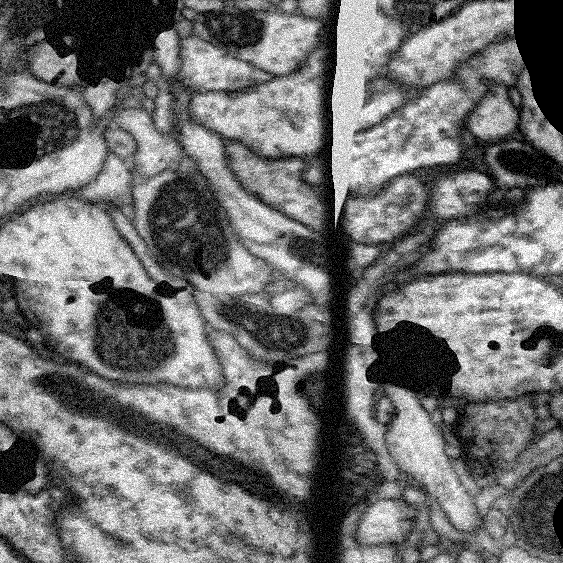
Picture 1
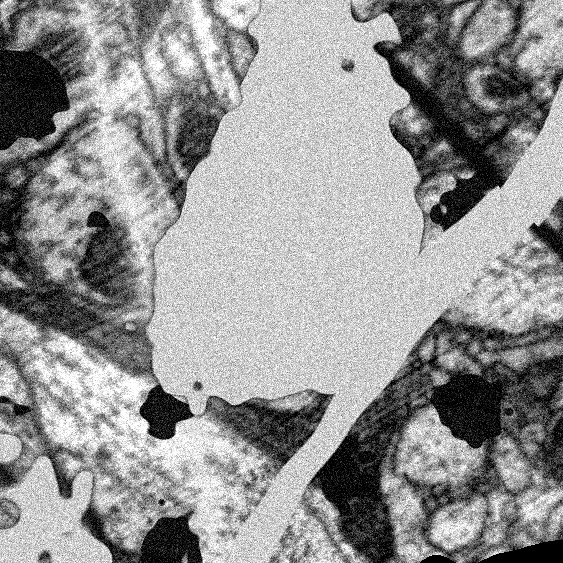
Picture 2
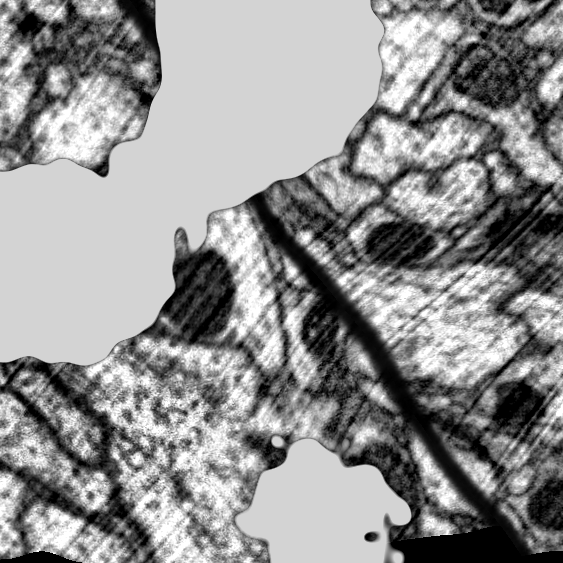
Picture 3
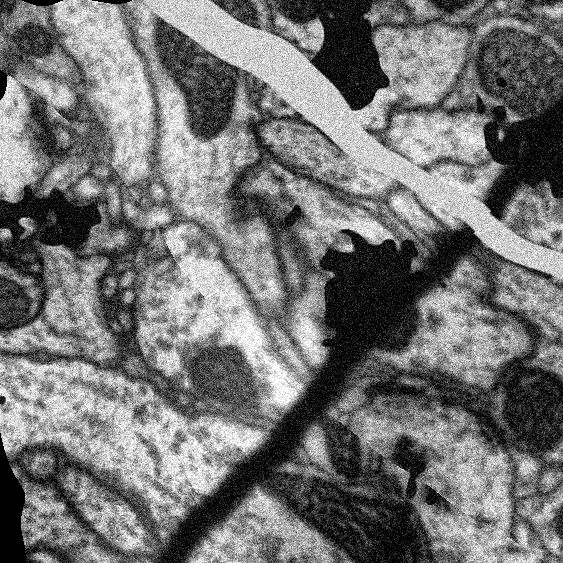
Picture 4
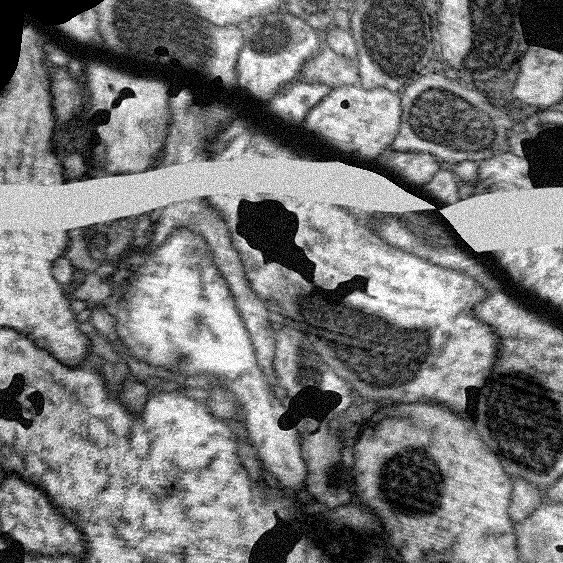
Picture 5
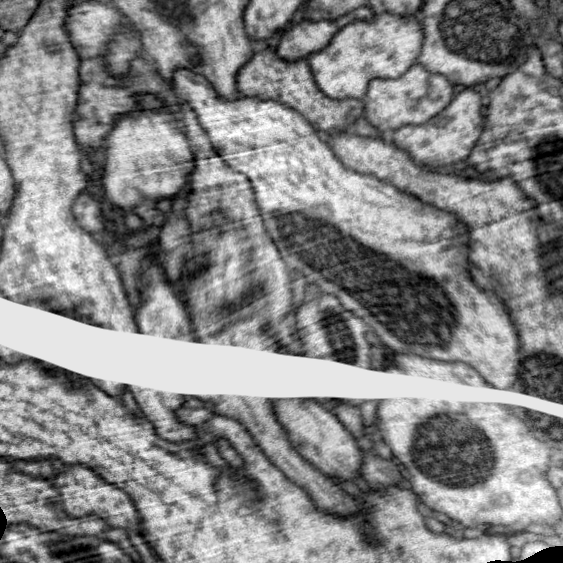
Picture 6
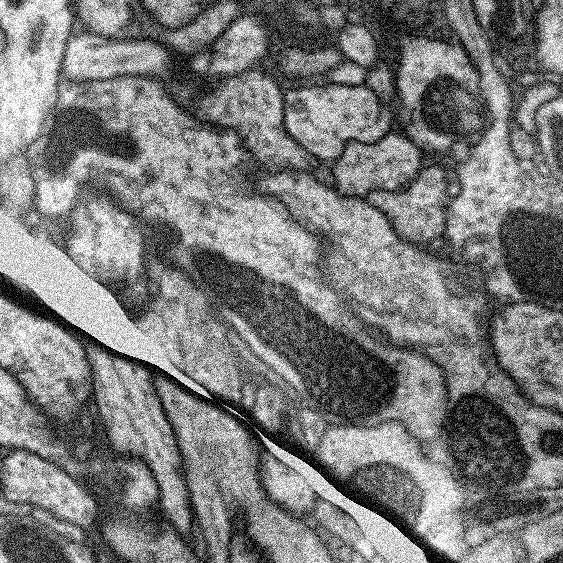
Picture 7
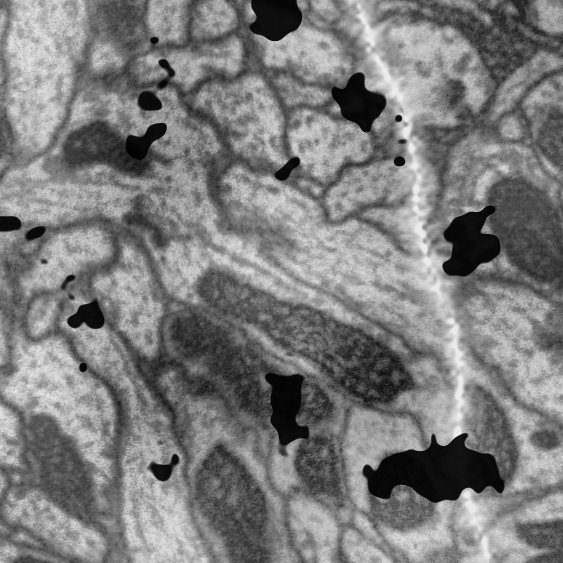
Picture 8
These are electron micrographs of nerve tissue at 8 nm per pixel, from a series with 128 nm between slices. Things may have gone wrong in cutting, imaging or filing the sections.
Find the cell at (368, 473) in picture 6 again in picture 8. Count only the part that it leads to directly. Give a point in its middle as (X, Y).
(367, 559)

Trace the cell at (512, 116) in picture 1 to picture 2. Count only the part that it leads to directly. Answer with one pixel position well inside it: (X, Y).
(493, 26)

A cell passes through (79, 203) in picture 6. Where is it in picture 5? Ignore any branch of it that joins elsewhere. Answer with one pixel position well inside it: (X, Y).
(63, 269)

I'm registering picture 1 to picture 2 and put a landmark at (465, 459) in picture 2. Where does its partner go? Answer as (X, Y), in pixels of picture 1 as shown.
(430, 535)

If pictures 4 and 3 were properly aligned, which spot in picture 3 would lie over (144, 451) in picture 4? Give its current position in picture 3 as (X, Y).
(102, 375)

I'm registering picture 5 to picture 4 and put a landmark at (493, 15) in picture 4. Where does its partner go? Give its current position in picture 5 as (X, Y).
(430, 75)

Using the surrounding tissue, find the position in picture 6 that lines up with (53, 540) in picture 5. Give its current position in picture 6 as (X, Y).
(109, 503)

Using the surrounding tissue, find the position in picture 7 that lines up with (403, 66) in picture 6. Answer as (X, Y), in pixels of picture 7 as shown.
(378, 131)

